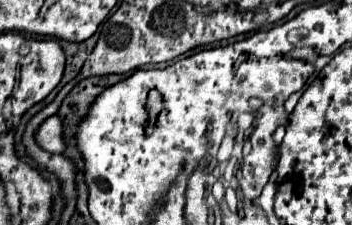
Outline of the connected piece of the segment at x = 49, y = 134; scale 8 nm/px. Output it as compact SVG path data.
M57 115L47 117L39 125L39 129L35 133L35 141L41 149L45 149L49 153L63 153L65 145L61 141L61 119Z

